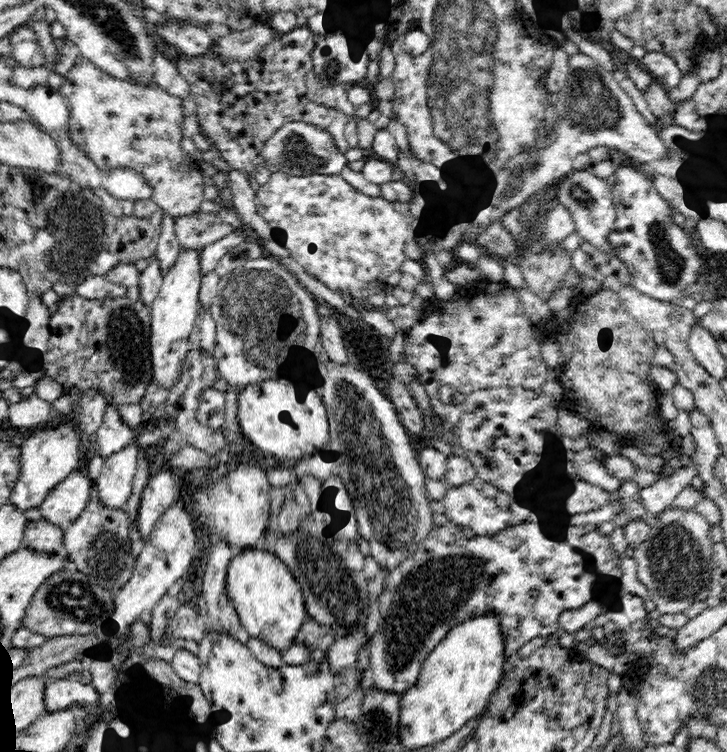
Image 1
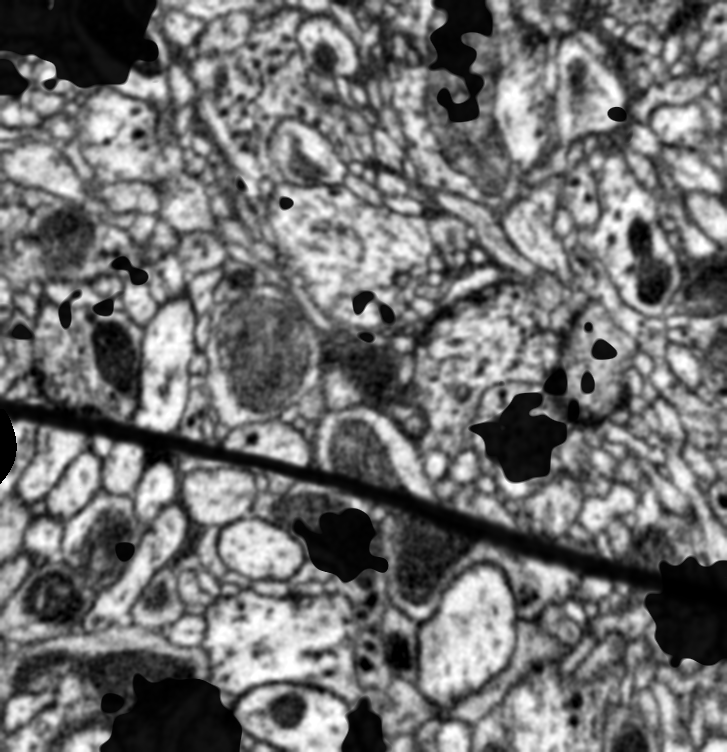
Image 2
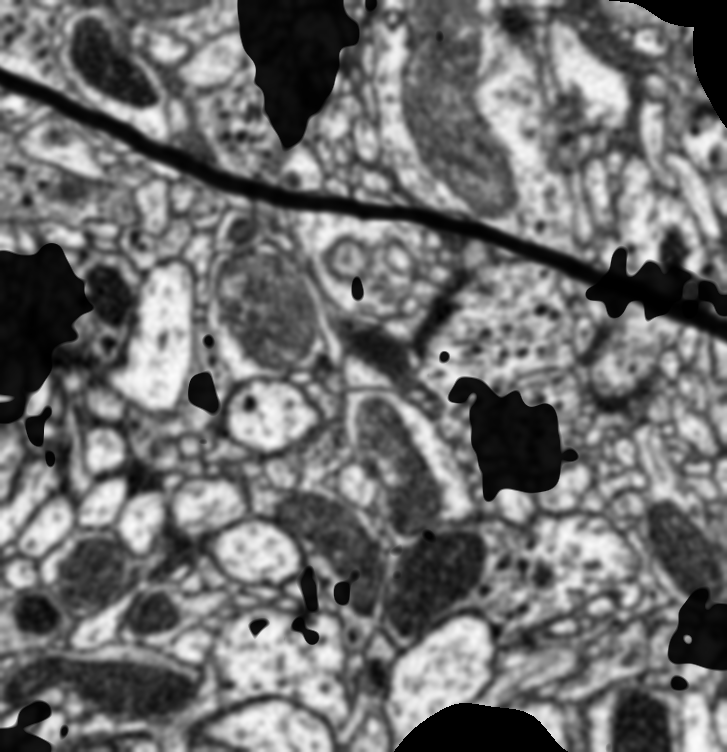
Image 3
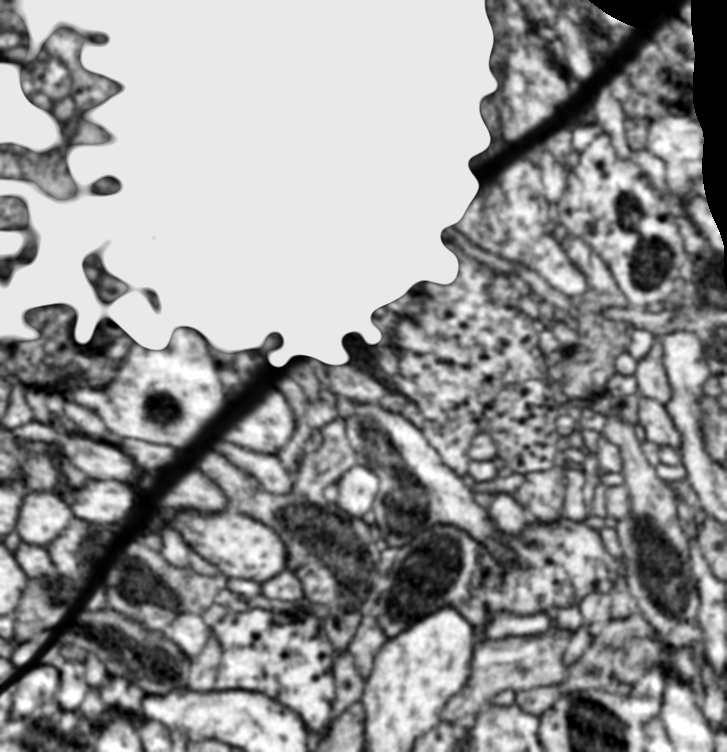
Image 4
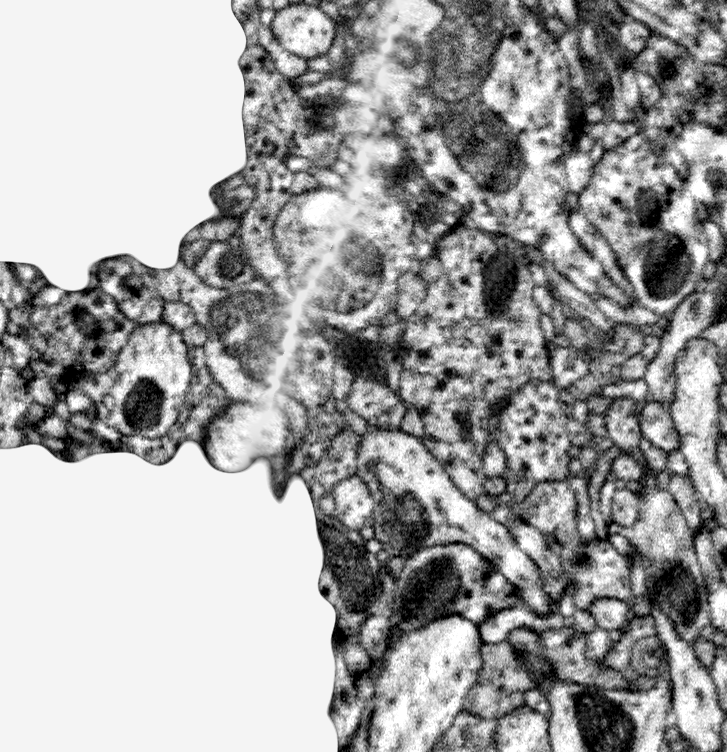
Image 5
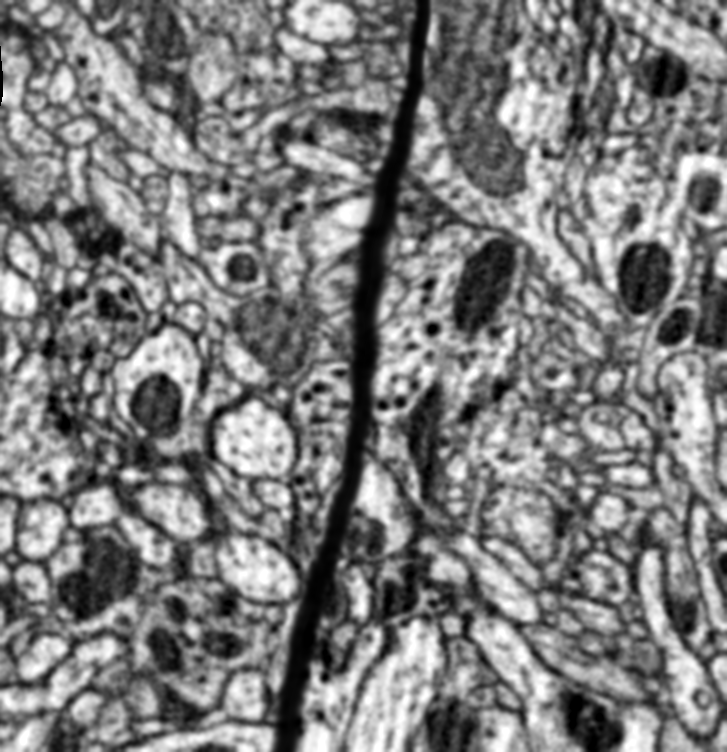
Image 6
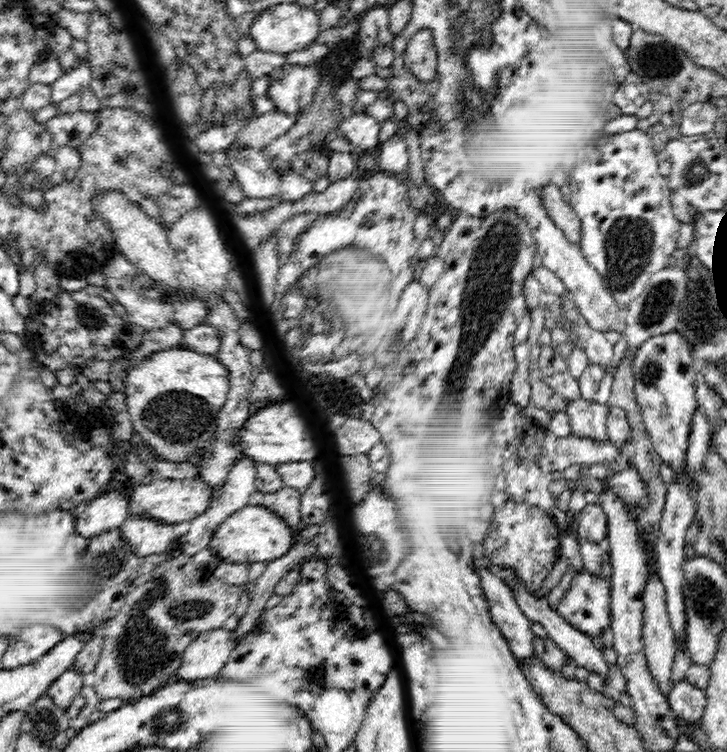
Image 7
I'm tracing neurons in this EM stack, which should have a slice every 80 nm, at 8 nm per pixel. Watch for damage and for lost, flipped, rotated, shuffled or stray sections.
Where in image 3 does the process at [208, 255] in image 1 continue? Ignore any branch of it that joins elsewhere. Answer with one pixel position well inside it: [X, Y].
[198, 252]

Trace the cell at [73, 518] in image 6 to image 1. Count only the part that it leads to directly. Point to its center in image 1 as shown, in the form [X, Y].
[115, 486]

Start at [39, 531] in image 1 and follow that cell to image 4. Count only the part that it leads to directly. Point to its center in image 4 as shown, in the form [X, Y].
[34, 560]

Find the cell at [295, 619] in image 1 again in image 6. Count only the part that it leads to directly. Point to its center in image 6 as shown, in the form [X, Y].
[254, 568]

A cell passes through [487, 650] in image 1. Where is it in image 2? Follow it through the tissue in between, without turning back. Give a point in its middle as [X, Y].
[477, 630]

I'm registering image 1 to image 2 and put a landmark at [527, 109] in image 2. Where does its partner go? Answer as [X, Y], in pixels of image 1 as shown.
[529, 102]

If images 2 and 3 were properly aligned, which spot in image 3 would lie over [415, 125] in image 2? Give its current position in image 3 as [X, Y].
[395, 113]

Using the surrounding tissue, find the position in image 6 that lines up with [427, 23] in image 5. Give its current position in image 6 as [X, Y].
[436, 31]

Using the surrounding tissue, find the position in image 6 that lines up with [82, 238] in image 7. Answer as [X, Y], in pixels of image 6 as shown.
[99, 231]

